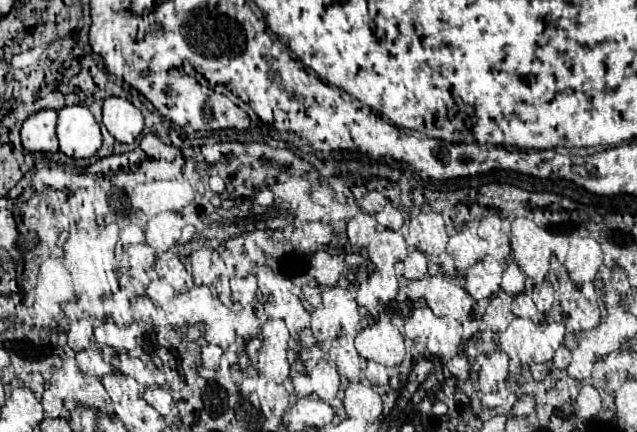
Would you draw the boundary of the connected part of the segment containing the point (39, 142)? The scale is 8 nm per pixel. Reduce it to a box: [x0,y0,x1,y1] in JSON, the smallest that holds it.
[22,109,58,151]

